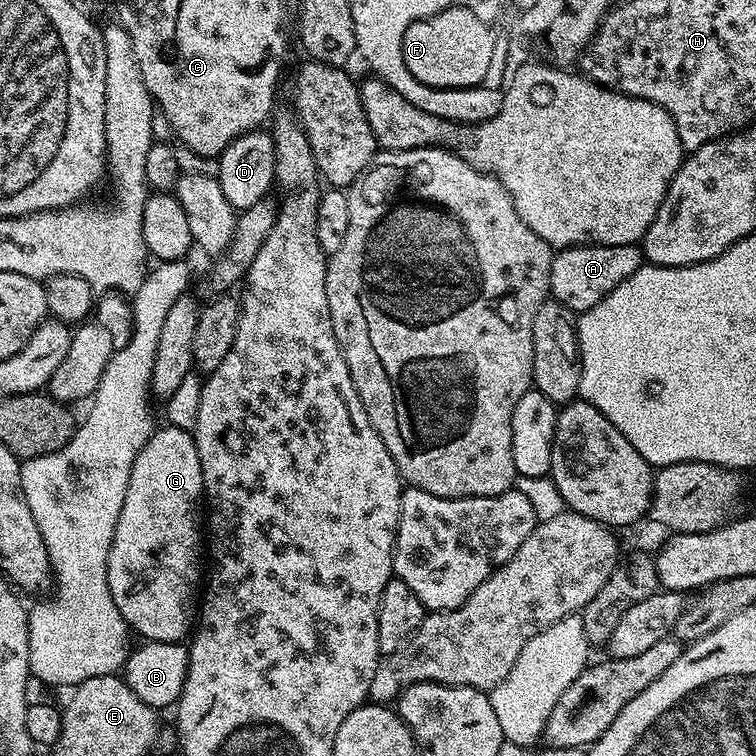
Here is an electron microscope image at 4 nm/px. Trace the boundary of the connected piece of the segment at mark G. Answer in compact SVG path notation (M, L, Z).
M163 427L153 431L146 446L142 446L138 458L134 458L130 486L126 486L126 502L122 502L122 514L118 514L118 526L110 546L108 589L116 600L122 618L135 635L137 632L144 636L140 638L145 641L180 642L194 628L194 605L198 600L196 571L200 568L200 552L202 556L204 483L195 435L186 429Z

